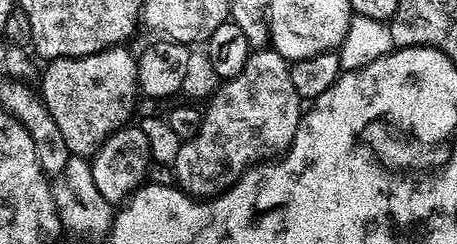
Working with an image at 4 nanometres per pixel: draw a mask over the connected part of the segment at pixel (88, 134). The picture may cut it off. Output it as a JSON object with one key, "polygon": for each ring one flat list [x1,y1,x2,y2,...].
{"polygon":[[117,46,89,56,63,56,43,65,38,92,71,155,95,156,108,137,131,121,138,97,136,56,126,49]]}

